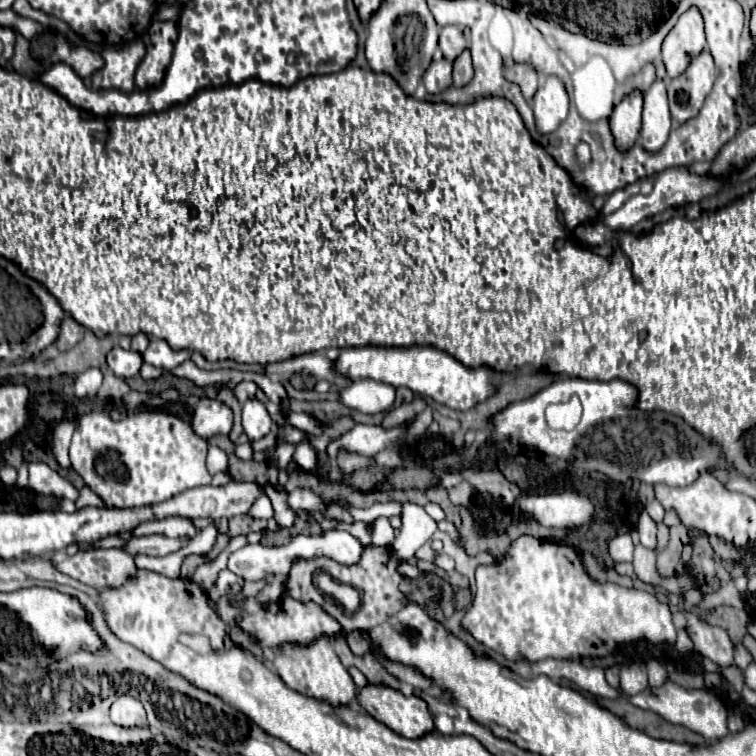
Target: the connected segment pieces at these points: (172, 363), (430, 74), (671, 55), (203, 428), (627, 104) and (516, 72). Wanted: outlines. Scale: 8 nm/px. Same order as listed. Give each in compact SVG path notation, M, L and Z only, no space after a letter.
M148 335L148 339L150 339L150 343L148 343L148 349L144 351L144 361L154 367L174 369L176 365L180 365L182 361L186 361L190 357L190 353L184 349L180 349L180 351L170 349L170 345L162 339L156 339L152 335Z
M434 59L430 63L430 67L424 71L422 77L428 93L440 93L440 89L444 89L444 85L452 83L452 63L442 59Z
M690 7L680 15L678 23L662 43L662 61L668 77L678 77L688 67L688 61L706 47L704 19L698 7Z
M204 397L194 409L192 429L202 439L208 439L214 435L228 435L232 427L232 419L234 419L234 413L226 403Z
M636 89L626 95L610 115L610 129L616 137L618 149L630 149L640 135L642 115L642 91Z
M508 61L504 67L504 77L508 77L508 81L512 83L518 83L528 101L534 97L536 87L538 87L538 71L532 65Z

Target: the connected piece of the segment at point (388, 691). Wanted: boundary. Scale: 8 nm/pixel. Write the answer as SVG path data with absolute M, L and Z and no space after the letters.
M368 683L364 685L358 695L356 695L356 701L358 705L368 713L372 715L376 721L384 723L388 729L392 729L394 733L402 735L402 737L408 737L408 739L416 739L416 737L422 737L424 733L432 731L434 729L434 723L432 723L432 717L428 713L428 707L426 703L416 697L416 695L404 695L402 691L398 689L392 689L388 685L374 685L374 683Z

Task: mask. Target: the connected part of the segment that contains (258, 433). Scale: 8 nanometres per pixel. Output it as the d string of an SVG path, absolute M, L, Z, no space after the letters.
M256 397L248 399L242 405L242 427L244 427L244 433L252 441L262 439L272 429L272 419L270 419L270 415L266 411L266 405L262 401L258 401Z

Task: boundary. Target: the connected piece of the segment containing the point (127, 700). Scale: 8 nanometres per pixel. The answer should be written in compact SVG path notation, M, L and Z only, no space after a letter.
M128 693L120 695L112 703L110 719L112 719L112 723L122 725L122 727L146 727L148 725L146 723L146 711L144 711L142 703Z

